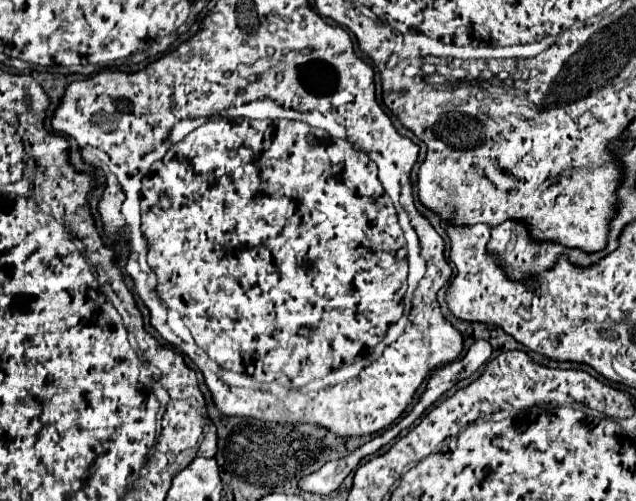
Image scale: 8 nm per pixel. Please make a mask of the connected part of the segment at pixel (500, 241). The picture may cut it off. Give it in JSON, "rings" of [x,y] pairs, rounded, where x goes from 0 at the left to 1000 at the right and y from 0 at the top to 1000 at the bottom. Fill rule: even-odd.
{"rings":[[[796,441],[786,453],[774,457],[774,473],[764,489],[764,501],[780,509],[783,529],[796,541],[802,557],[827,557],[871,533],[877,525],[881,505],[887,505],[890,493],[877,493],[871,485],[833,485],[833,469],[827,469],[827,453],[821,453],[821,445]]]}

